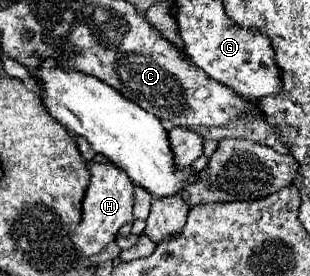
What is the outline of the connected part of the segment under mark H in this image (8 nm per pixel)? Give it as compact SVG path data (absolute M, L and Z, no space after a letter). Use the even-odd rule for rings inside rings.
M100 162L100 164L90 164L92 180L86 190L84 202L82 202L82 220L80 224L74 224L72 232L72 242L76 250L80 250L82 256L94 256L104 250L106 244L110 244L118 230L124 224L134 222L132 214L132 204L134 204L134 184L130 182L128 174L124 174L122 168L116 168L112 162Z

